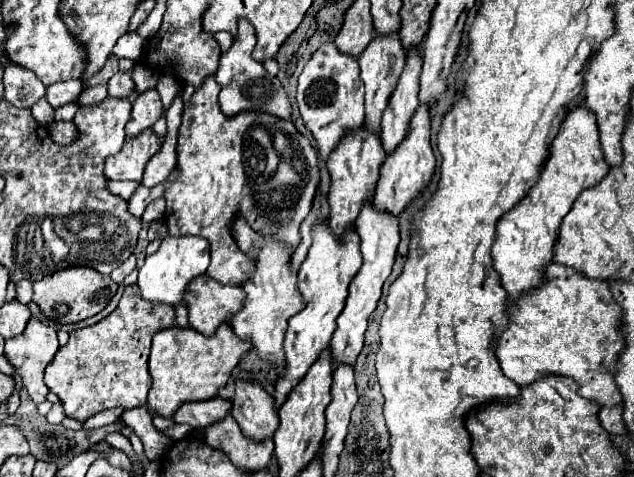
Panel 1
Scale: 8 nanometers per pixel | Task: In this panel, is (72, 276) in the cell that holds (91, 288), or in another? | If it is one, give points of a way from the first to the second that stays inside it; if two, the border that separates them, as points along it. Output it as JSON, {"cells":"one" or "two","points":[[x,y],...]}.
{"cells":"one","points":[[82,283]]}

